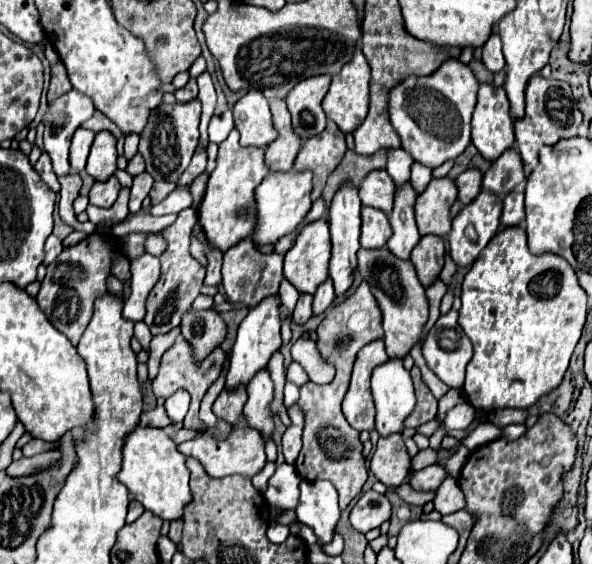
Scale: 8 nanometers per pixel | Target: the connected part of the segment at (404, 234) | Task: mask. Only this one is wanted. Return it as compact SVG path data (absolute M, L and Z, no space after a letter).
M409 183L405 187L397 187L395 207L389 215L393 237L387 241L387 247L399 259L409 259L413 247L421 239L417 225L415 225L415 215L413 215L415 199L417 199L417 193L413 191Z

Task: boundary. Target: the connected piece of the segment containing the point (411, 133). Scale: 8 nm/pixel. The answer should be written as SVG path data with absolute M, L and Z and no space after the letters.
M459 59L445 61L433 75L429 77L407 77L401 81L391 93L389 93L389 113L393 129L401 137L401 147L413 155L415 161L427 165L427 167L439 167L441 163L449 159L457 159L467 145L471 143L471 113L477 103L477 89L479 81L471 73L467 65L463 65Z

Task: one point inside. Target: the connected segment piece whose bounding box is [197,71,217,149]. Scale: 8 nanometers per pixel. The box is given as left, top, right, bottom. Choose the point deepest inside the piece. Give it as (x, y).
(207, 96)

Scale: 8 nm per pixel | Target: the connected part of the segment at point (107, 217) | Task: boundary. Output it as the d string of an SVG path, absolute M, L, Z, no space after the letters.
M121 189L117 201L109 207L109 209L101 209L101 207L95 207L95 205L89 205L87 207L87 215L89 215L89 221L97 227L105 227L105 229L111 229L113 225L121 223L129 211L127 211L127 201L129 201L129 189Z

